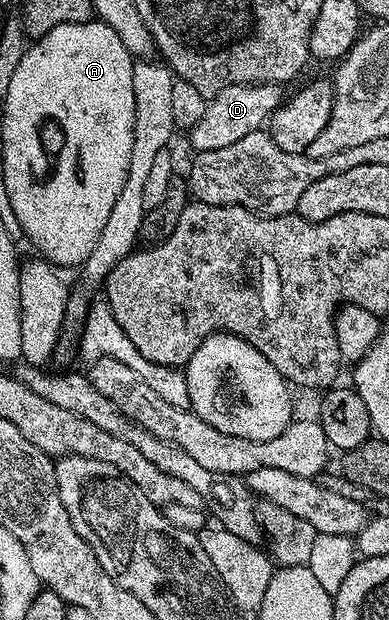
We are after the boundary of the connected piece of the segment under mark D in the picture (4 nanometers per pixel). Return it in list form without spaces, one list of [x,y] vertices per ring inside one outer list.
[[[261,82],[246,86],[227,86],[211,95],[202,118],[190,129],[193,151],[227,148],[229,144],[238,144],[242,136],[250,136],[250,132],[261,129],[282,104],[280,90],[279,85]]]

